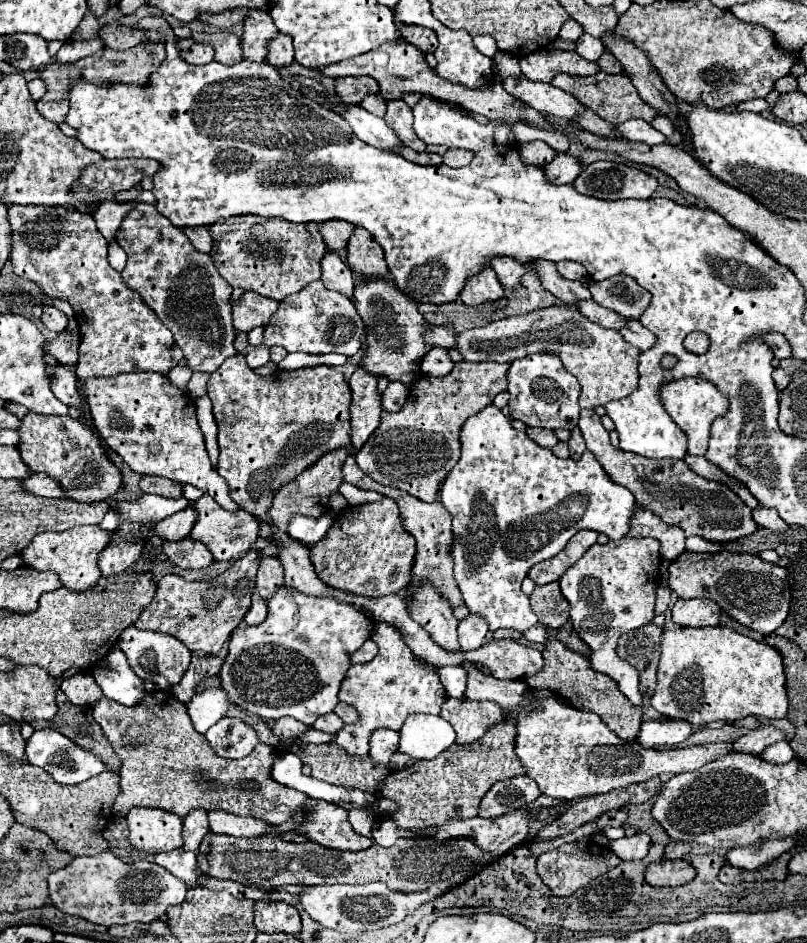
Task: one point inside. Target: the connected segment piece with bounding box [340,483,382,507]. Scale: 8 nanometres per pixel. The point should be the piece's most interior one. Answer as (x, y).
(354, 496)

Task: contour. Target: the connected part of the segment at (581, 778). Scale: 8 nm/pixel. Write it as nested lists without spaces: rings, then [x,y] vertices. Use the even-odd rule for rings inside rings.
[[[464,661],[462,667],[468,673],[468,683],[466,683],[466,691],[464,697],[468,701],[492,701],[496,703],[502,711],[506,711],[508,715],[516,717],[516,755],[524,767],[524,773],[528,777],[532,777],[540,791],[548,797],[558,797],[558,799],[582,799],[582,797],[590,797],[590,795],[600,795],[600,793],[608,793],[620,787],[628,787],[634,783],[642,783],[648,781],[656,775],[662,773],[684,773],[684,771],[694,771],[698,767],[702,767],[708,761],[714,761],[726,753],[732,751],[732,743],[710,743],[710,745],[696,745],[696,747],[688,747],[688,749],[646,749],[642,747],[642,743],[638,741],[622,741],[620,737],[616,737],[598,715],[594,713],[582,713],[574,707],[568,707],[564,703],[560,703],[556,697],[542,697],[542,705],[540,707],[530,707],[528,711],[522,707],[522,701],[526,699],[530,685],[524,681],[502,681],[496,679],[488,673],[482,673],[480,669],[476,669],[470,661]]]

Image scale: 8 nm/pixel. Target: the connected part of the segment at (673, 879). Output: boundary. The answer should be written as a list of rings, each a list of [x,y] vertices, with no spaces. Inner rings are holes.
[[[656,861],[646,869],[646,881],[656,887],[678,887],[684,883],[690,883],[696,877],[696,869],[684,861]]]

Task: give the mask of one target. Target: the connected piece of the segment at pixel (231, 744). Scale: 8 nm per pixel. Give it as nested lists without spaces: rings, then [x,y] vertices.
[[[222,717],[216,725],[212,725],[206,735],[210,747],[226,759],[242,759],[252,753],[258,743],[256,731],[236,717]]]

